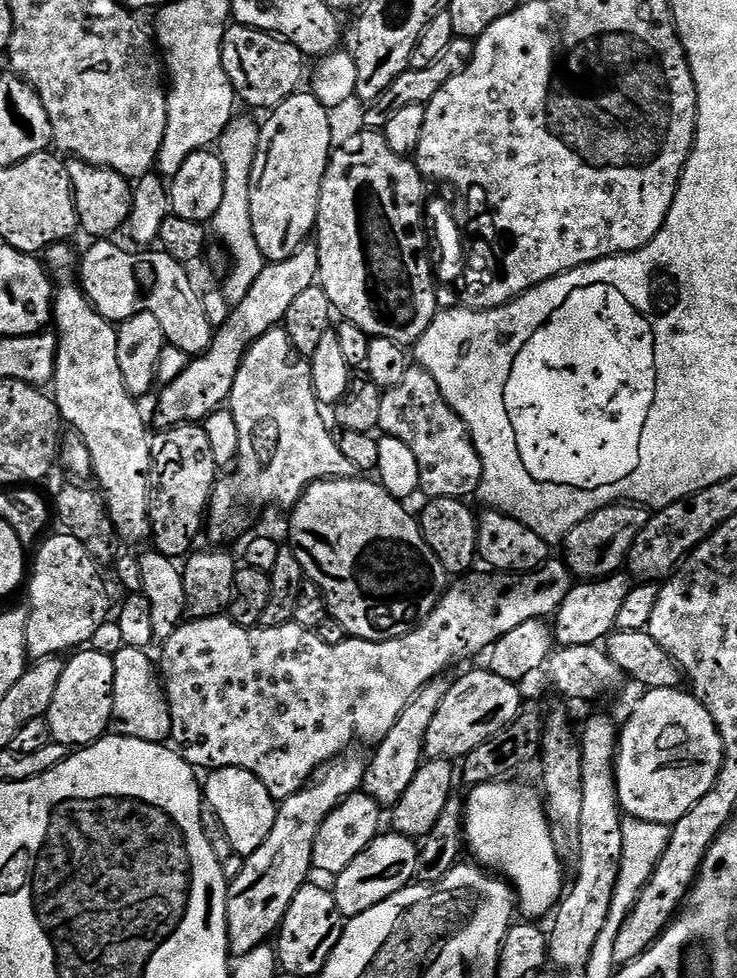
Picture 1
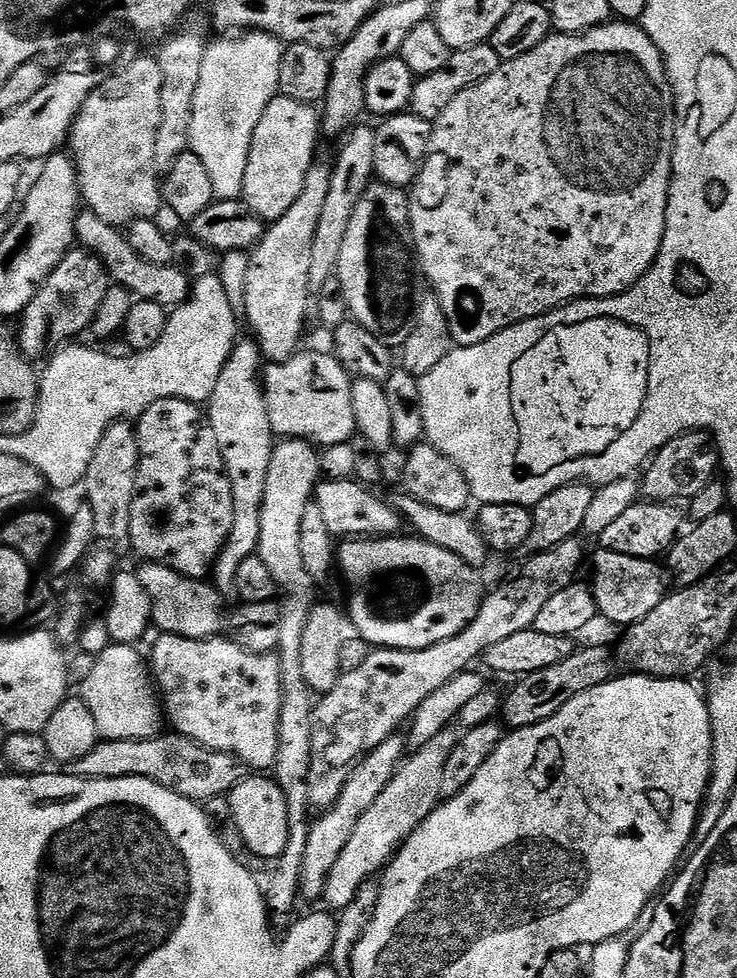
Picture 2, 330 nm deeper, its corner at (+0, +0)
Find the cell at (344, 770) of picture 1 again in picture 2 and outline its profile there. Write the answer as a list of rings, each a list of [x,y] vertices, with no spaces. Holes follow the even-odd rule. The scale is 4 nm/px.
[[[573,538],[562,542],[558,546],[554,546],[545,552],[537,552],[527,557],[528,561],[517,570],[516,576],[512,576],[509,580],[504,580],[492,593],[485,595],[480,601],[480,609],[474,618],[474,622],[470,622],[470,626],[466,626],[466,630],[462,630],[454,638],[450,638],[446,642],[438,642],[429,648],[422,650],[402,650],[401,648],[376,648],[366,658],[366,662],[362,662],[362,666],[358,666],[358,670],[350,670],[341,675],[340,681],[334,686],[334,690],[323,693],[315,701],[312,710],[312,757],[310,758],[309,772],[309,806],[313,813],[319,814],[326,811],[330,806],[334,806],[334,802],[338,798],[338,794],[342,794],[342,786],[346,786],[346,782],[350,778],[350,774],[356,768],[364,757],[368,756],[380,743],[386,742],[391,736],[397,735],[401,731],[400,727],[407,725],[415,716],[418,706],[422,706],[422,702],[426,702],[426,698],[430,698],[430,694],[434,694],[434,690],[439,690],[442,686],[446,686],[446,682],[450,682],[450,678],[454,678],[460,672],[467,672],[473,667],[475,660],[479,661],[483,657],[486,650],[490,650],[490,646],[494,646],[497,642],[503,642],[506,638],[510,638],[513,634],[518,634],[522,630],[533,627],[535,625],[538,614],[542,610],[542,606],[546,606],[546,602],[550,602],[550,598],[554,598],[554,594],[558,594],[558,590],[566,590],[566,586],[570,586],[577,579],[576,571],[580,568],[580,563],[585,563],[586,552],[584,556],[583,539]]]

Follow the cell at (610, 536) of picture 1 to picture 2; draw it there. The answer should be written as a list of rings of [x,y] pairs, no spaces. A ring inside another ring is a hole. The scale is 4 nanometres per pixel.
[[[707,431],[683,432],[652,457],[642,476],[642,496],[648,502],[691,502],[718,472],[718,452]]]

